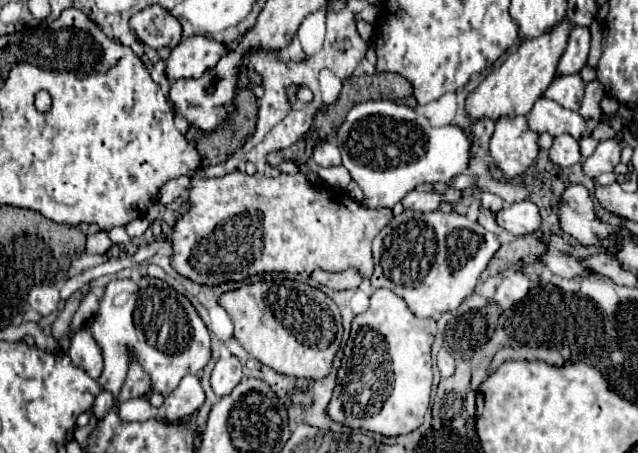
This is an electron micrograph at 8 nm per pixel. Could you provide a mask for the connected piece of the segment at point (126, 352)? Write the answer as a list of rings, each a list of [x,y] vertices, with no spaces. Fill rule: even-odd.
[[[130,278],[110,280],[100,300],[98,316],[88,326],[104,354],[104,370],[98,380],[104,390],[114,394],[114,398],[120,394],[132,358],[136,358],[136,362],[150,374],[152,390],[162,392],[164,396],[168,396],[186,374],[198,374],[210,360],[210,334],[194,306],[168,284],[156,280],[154,316],[154,300],[144,286],[148,284]]]

